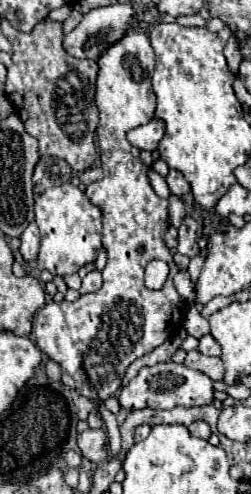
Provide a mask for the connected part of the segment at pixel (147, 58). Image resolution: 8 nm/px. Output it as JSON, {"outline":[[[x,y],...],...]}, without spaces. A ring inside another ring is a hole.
{"outline":[[[135,28],[115,44],[115,48],[107,48],[103,56],[97,60],[99,64],[99,76],[97,76],[97,94],[95,104],[99,108],[99,128],[97,128],[97,140],[101,150],[101,168],[103,168],[103,180],[93,182],[87,186],[85,194],[87,198],[103,208],[103,248],[107,250],[107,266],[103,268],[103,286],[97,292],[83,294],[75,302],[49,302],[45,304],[33,322],[35,332],[35,344],[41,352],[45,352],[51,360],[55,360],[63,370],[61,381],[75,389],[79,394],[91,398],[91,400],[107,400],[121,388],[121,378],[127,370],[127,366],[137,360],[143,354],[153,352],[157,346],[173,338],[181,330],[183,320],[183,300],[179,292],[173,286],[173,276],[179,272],[179,268],[173,262],[173,256],[165,244],[165,232],[169,228],[169,216],[167,216],[167,200],[159,198],[149,180],[147,180],[147,166],[139,160],[139,150],[129,144],[127,132],[131,128],[137,128],[141,124],[147,124],[155,114],[155,94],[151,88],[151,74],[155,68],[155,52],[149,44],[149,36]],[[139,246],[145,246],[143,252],[139,252]],[[153,258],[165,260],[171,268],[169,278],[165,286],[157,292],[147,290],[143,284],[143,270],[145,264]]]}

